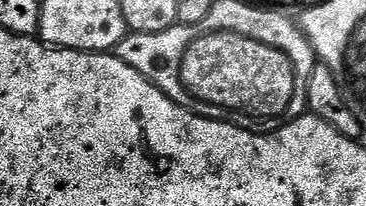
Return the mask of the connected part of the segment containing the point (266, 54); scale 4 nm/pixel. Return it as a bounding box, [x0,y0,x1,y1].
[180,32,296,121]

